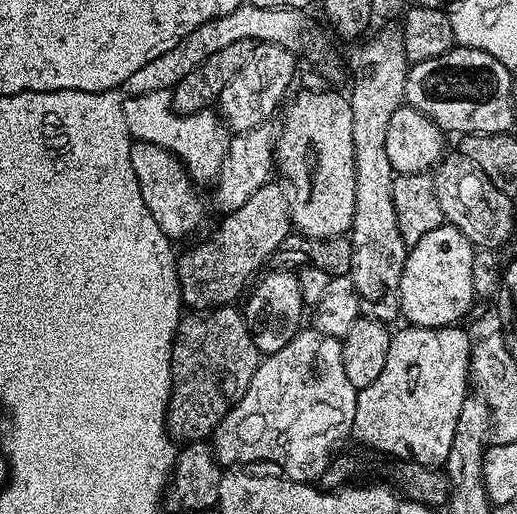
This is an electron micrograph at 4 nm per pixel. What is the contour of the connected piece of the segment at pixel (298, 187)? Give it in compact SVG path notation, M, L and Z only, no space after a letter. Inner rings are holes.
M299 92L299 97L290 105L286 130L283 133L281 130L274 150L277 172L286 176L285 184L292 190L289 198L293 228L316 239L349 234L356 215L352 107L345 92L332 92Z

